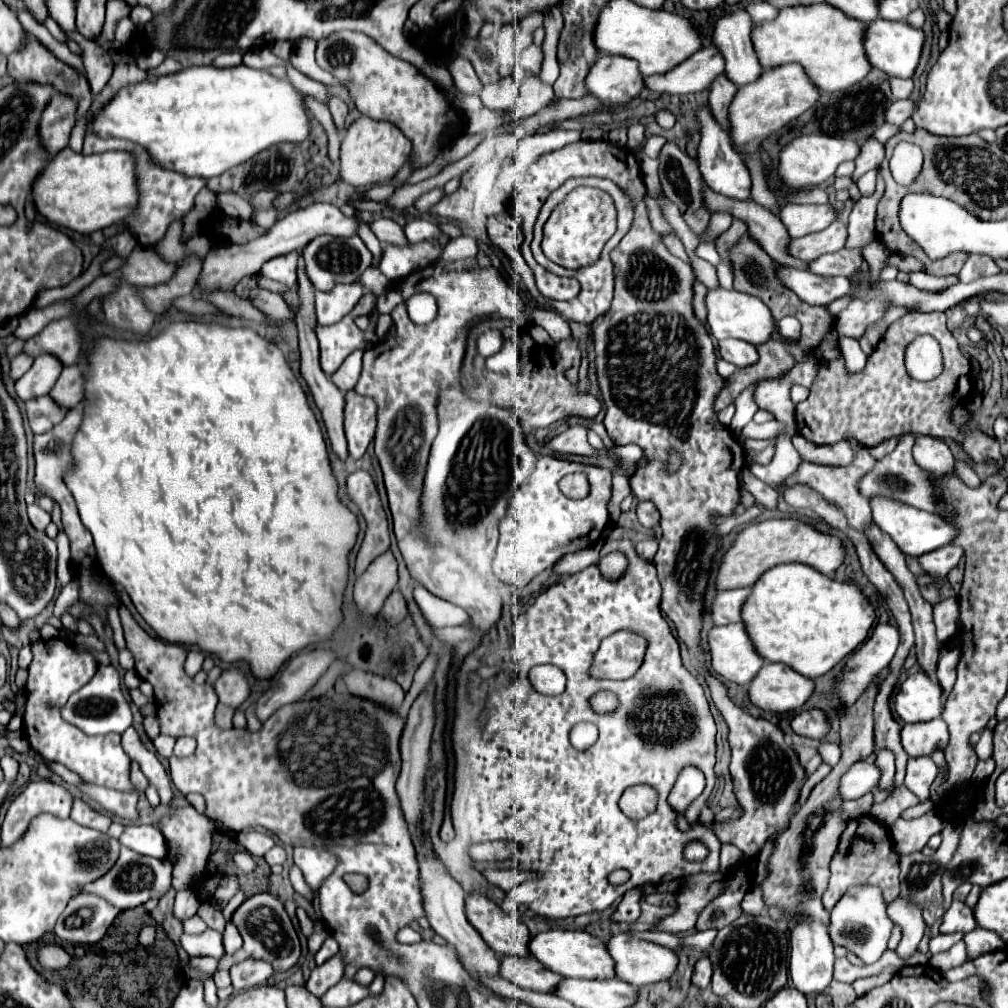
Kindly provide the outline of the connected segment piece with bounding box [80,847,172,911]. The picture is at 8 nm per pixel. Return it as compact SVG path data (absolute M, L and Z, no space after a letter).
M126 847L120 849L120 857L114 863L114 867L102 875L102 879L96 879L88 885L84 885L80 889L80 893L94 893L100 895L104 901L112 903L112 907L126 911L126 909L134 909L142 903L146 903L148 899L160 899L168 887L170 887L170 879L172 879L172 867L168 859L154 859L154 857L146 857L140 853L134 853Z

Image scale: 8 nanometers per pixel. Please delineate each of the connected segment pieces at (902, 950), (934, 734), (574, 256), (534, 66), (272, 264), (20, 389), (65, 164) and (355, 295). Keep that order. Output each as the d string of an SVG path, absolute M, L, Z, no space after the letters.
M898 897L896 901L892 901L888 905L888 917L892 921L896 921L904 933L900 945L896 947L896 953L904 959L910 959L918 951L918 943L920 943L924 929L926 929L920 909L914 903Z
M932 719L930 723L906 723L902 727L902 745L908 757L922 757L932 755L934 751L944 751L948 739L948 727L942 719Z
M578 187L576 191L572 191L565 197L547 220L541 243L542 251L552 262L558 263L562 267L568 267L568 269L576 269L576 265L586 265L586 263L590 263L590 259L596 259L596 257L592 257L592 253L602 251L604 243L610 239L610 235L614 235L614 229L616 229L616 209L614 209L612 199L602 190Z
M530 45L524 53L522 53L522 59L520 59L520 67L522 69L530 69L534 73L540 71L540 65L544 61L544 53L538 45Z
M298 251L280 255L264 263L264 267L260 269L260 275L274 279L278 283L284 283L288 289L294 289L296 287L296 259L298 259Z
M52 355L36 357L30 371L24 373L16 381L16 385L14 385L16 397L22 401L28 401L28 399L34 399L40 395L48 395L56 383L60 371L62 371L62 365L60 365L60 361L56 361L56 357L52 357Z
M66 147L44 167L34 183L32 195L38 213L42 213L50 223L78 233L100 231L124 221L126 215L138 207L140 189L134 155L128 151L82 155Z
M350 283L350 285L336 285L332 291L322 293L316 291L316 315L318 315L318 325L330 325L338 323L342 317L346 317L358 299L362 297L362 287L360 283Z

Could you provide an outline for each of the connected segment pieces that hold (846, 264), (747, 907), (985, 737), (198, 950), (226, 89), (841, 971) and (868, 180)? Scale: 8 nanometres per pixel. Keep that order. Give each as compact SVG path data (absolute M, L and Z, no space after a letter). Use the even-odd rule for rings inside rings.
M840 249L810 263L810 271L816 275L844 275L848 277L862 265L862 249Z
M752 885L752 889L746 893L746 897L742 901L742 909L744 909L744 913L752 913L752 915L760 915L764 911L762 891L758 885Z
M986 727L986 729L982 731L982 737L980 737L978 745L976 745L976 753L978 753L980 759L992 755L992 729L990 729L990 727Z
M206 929L200 935L188 935L182 933L180 937L182 949L190 955L210 955L210 957L222 957L224 955L224 943L222 943L222 933L214 929Z
M204 65L120 89L104 111L96 115L90 129L100 137L106 135L140 143L166 169L212 179L246 163L252 155L258 155L268 147L280 143L304 143L312 133L312 119L304 105L304 93L300 93L288 79L278 79L264 69L252 69L246 65L230 69Z
M846 957L836 959L836 965L834 965L834 979L836 979L836 981L854 983L856 979L870 977L870 975L872 975L872 971L868 971L866 967L856 967L856 965L852 965Z
M876 171L864 173L864 175L856 181L856 185L858 185L858 189L860 189L860 193L862 193L864 197L870 197L870 195L874 193L874 189L876 189Z

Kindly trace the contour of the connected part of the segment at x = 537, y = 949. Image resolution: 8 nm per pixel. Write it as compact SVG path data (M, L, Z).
M550 929L536 935L530 941L530 953L548 967L550 971L560 973L562 977L576 977L576 979L614 979L616 965L608 955L606 943L586 931L566 931L566 929Z

